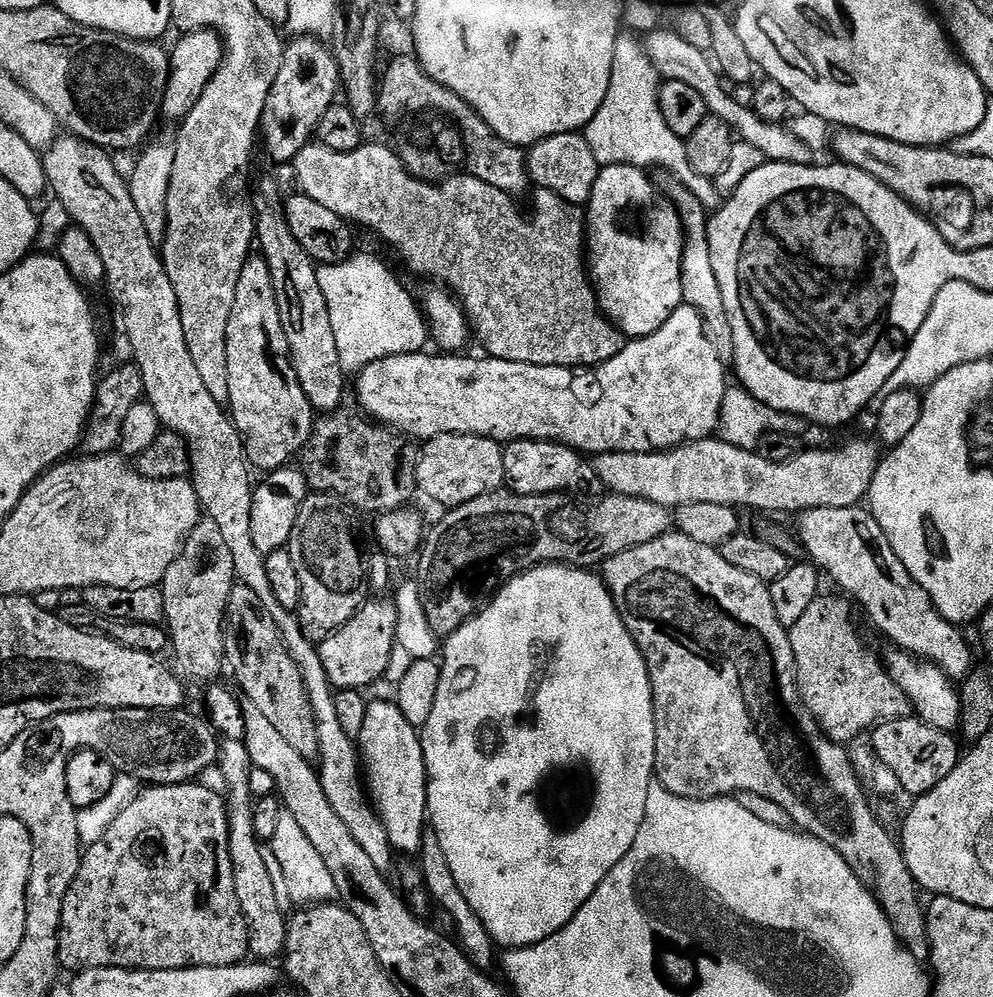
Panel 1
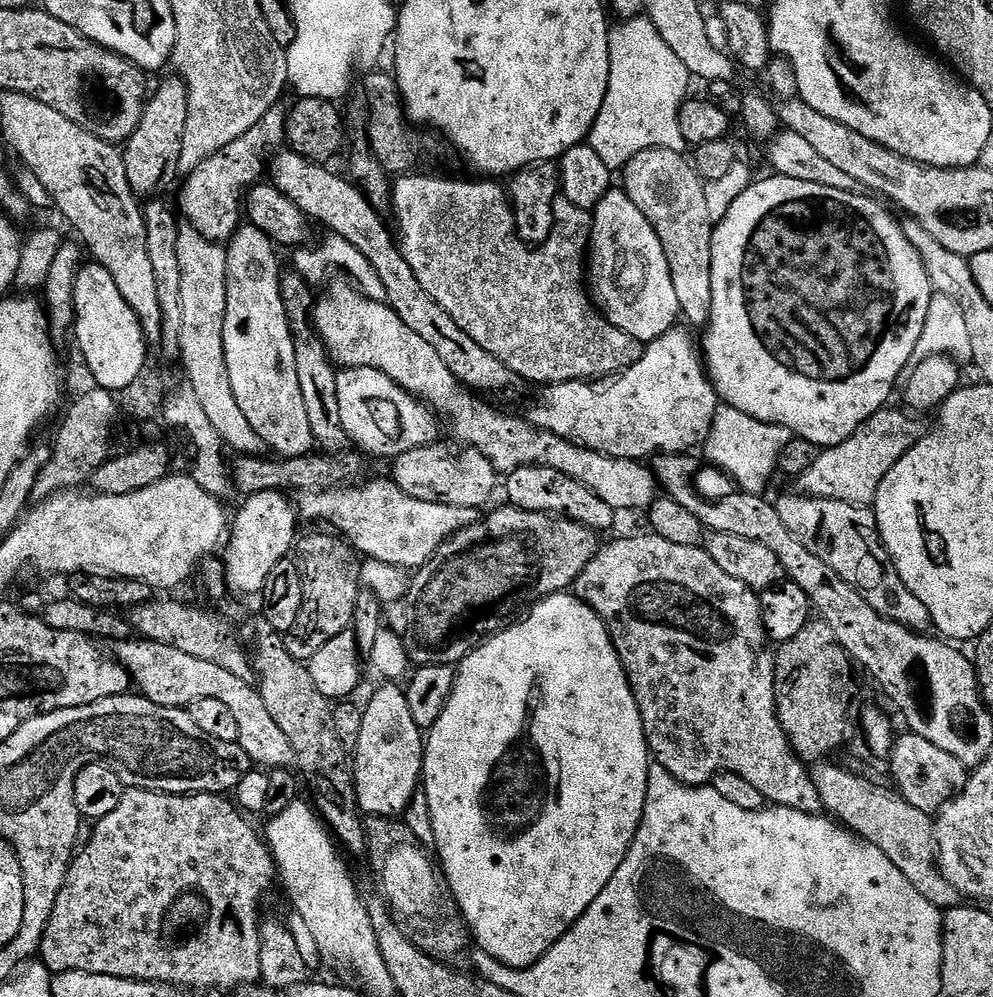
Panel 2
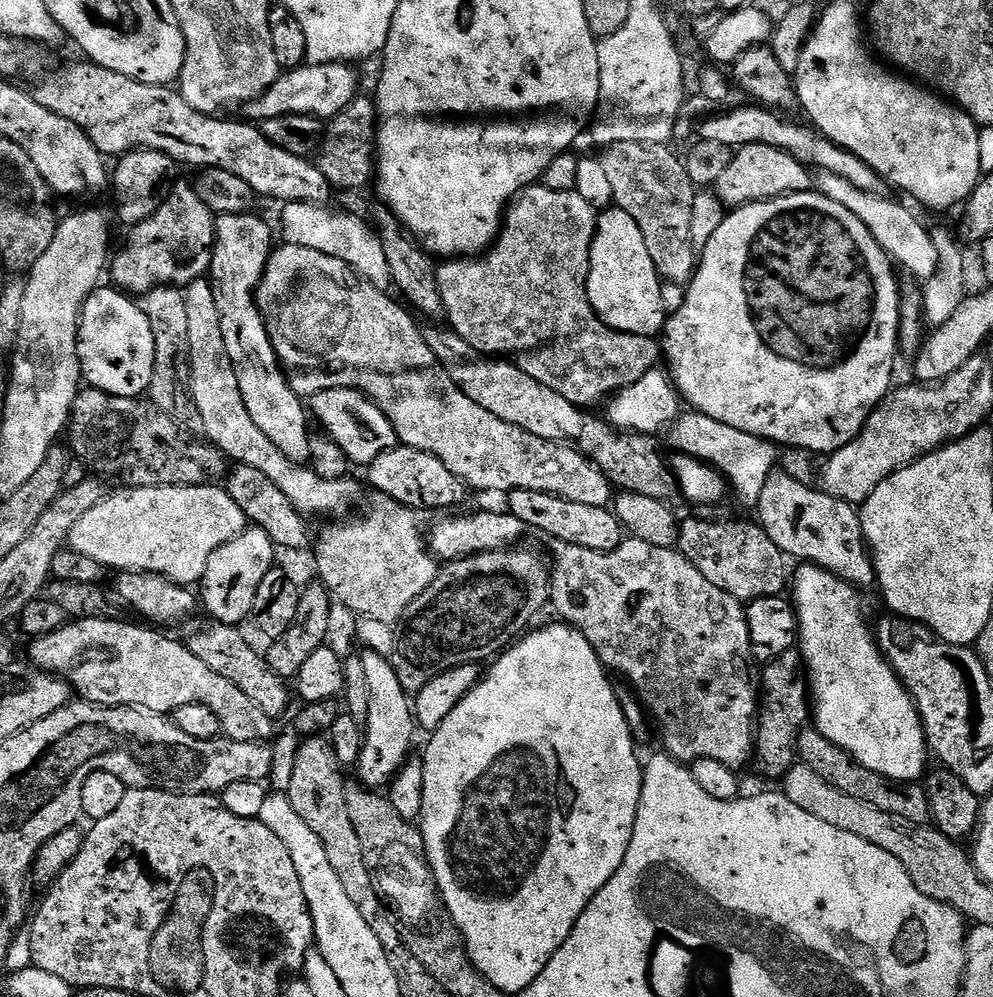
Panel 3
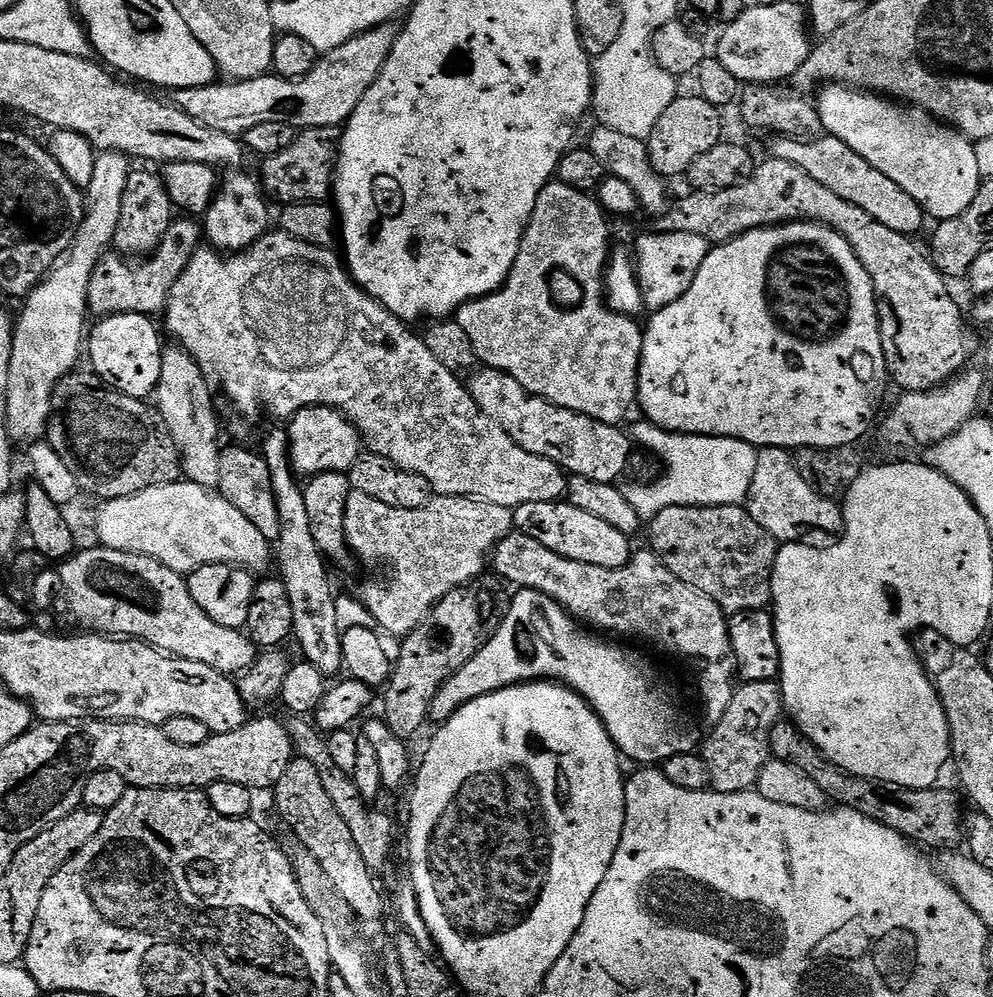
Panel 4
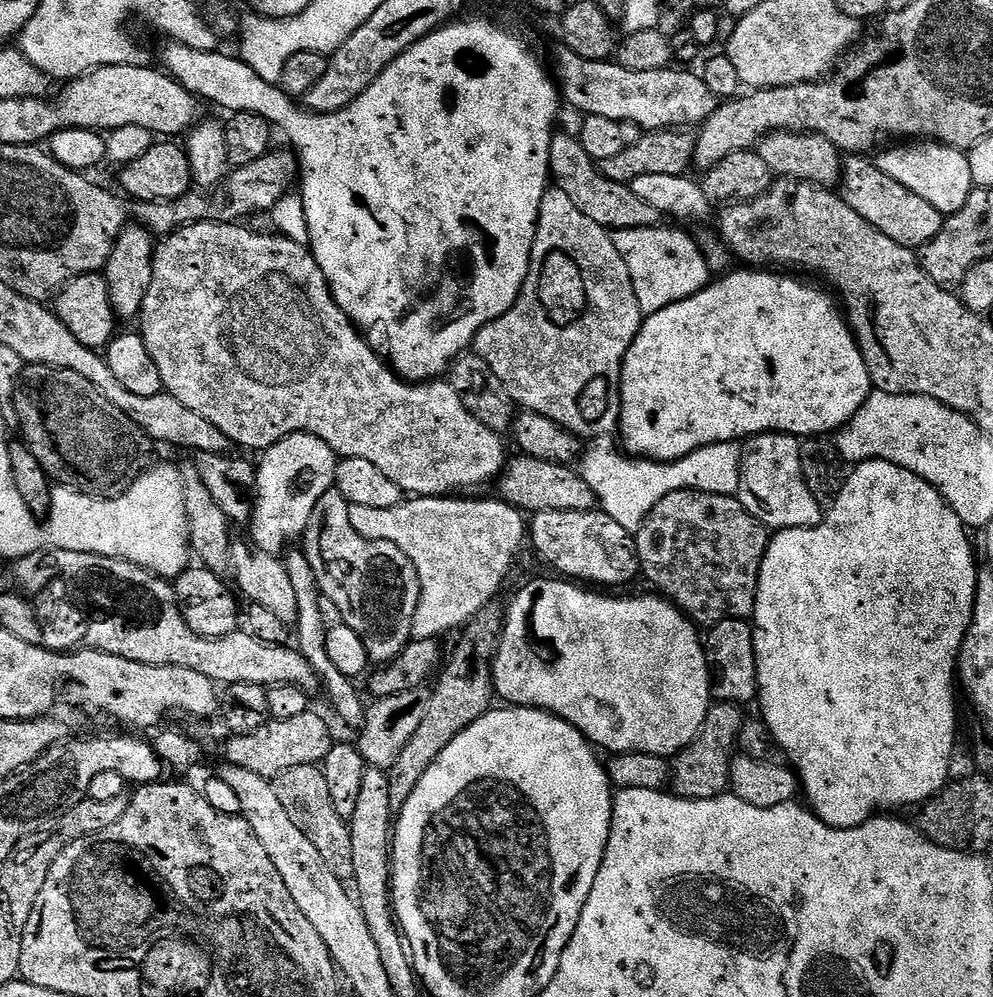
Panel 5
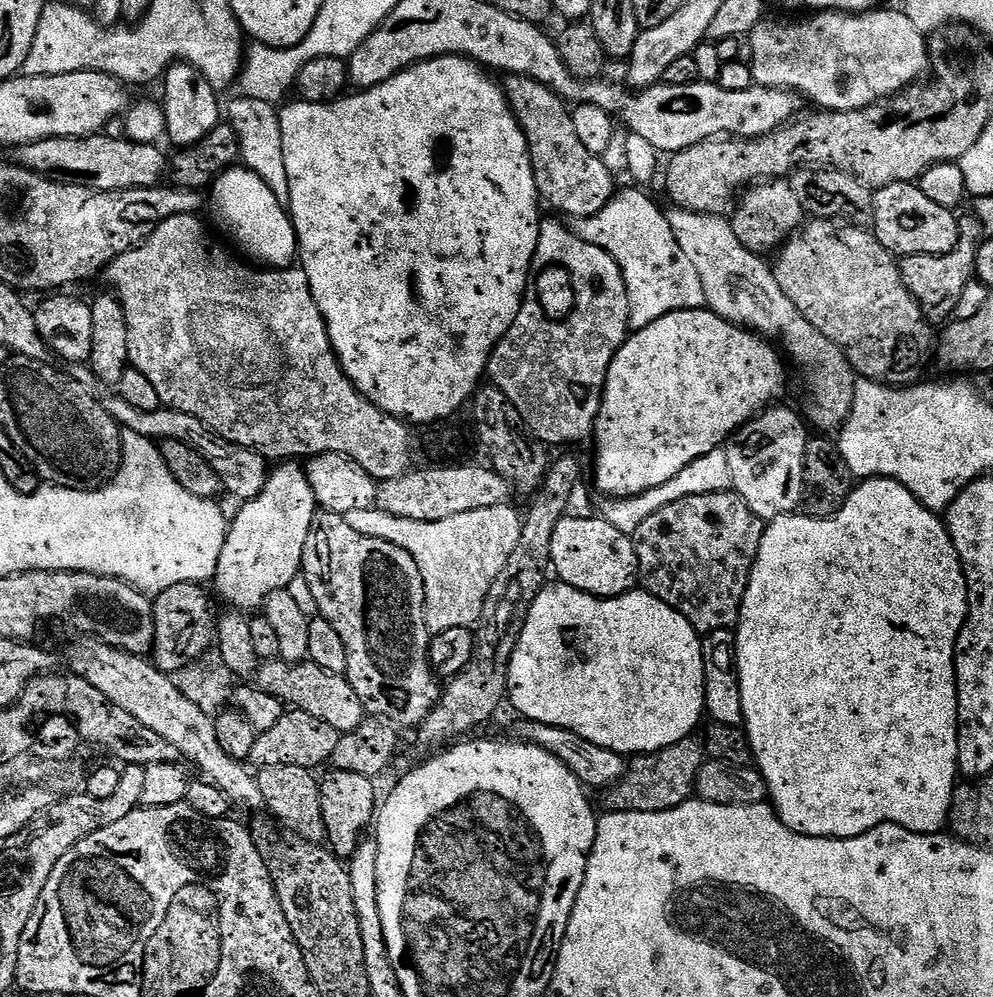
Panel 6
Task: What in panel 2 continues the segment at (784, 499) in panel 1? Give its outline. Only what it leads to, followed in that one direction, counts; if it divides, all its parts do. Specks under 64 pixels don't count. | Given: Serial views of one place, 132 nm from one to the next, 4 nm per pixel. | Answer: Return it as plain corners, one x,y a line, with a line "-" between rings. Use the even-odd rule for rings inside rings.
348,284
330,285
328,293
315,301
310,313
316,335
320,337
337,369
382,370
382,374
402,386
409,396
424,401
437,417
448,416
448,424
453,434
461,440
461,445
482,454
496,467
497,473
507,474
537,464
539,468
556,470
566,474
566,478
580,482
598,498
602,498
602,502
621,513
631,508
651,508
658,496
658,485
651,469
641,461
610,458
594,450
586,450
558,438
556,434
534,427
527,419
506,416
483,404
479,395
473,394
458,378
454,378
454,374
450,374
441,356
420,335
414,334
414,330
410,330
410,326
398,318
388,303
371,300
359,287
-
888,411
875,412
853,436
846,438
846,442
823,449
817,455
814,466
810,466
810,470
806,470
806,474
798,478
799,491
803,495
816,496
820,500
837,500
861,506
875,505
882,478
886,478
886,474
894,470
898,461
920,441
926,431
925,425
911,420
916,418
907,411

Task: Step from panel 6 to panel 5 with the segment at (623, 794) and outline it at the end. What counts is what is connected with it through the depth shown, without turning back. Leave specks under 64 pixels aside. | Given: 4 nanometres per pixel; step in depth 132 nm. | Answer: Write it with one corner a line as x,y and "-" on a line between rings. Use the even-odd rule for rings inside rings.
713,703
700,732
681,752
676,753
670,764
670,788
673,793
687,800
712,800
729,791
730,766
738,752
738,737
744,721
739,704

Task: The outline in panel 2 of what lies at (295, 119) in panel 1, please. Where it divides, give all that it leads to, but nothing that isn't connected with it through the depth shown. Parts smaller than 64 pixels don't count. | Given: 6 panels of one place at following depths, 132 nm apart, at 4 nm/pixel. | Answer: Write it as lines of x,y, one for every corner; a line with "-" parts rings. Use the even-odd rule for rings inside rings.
277,106
266,110
266,114
242,134
230,146
218,150
202,166
187,173
184,189
180,192
180,208
189,225
198,230
207,240
227,242
240,229
242,213
245,211
246,190
252,188
265,175
266,161
285,147
286,122
288,113

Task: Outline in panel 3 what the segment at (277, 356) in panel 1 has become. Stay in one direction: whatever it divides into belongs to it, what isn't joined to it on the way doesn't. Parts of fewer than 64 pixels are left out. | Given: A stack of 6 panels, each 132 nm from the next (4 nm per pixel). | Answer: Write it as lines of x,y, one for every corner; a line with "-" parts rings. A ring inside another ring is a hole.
247,212
217,219
210,283
218,302
218,314
222,318
226,354
230,354
234,374
238,374
238,390
242,390
242,400
246,402
246,410
250,410
250,418
254,418
258,430
262,430
262,434
266,434
266,438
270,438
270,442
274,442
274,446
278,446
290,462
307,465
312,459
310,446
313,433
308,432
310,416
305,401
292,389
288,373
280,367
280,359
264,324
264,315
256,304
256,287
264,277
268,259
274,251
273,225
271,228
256,215

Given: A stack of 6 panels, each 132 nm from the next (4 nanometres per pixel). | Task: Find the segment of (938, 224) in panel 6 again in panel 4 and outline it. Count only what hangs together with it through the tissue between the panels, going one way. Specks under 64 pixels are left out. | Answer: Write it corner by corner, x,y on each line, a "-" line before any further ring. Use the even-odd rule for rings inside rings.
827,134
817,135
815,138
797,138
795,136
773,135
768,144
767,155
773,160
791,162
793,166
798,166
798,170
806,170
814,182
822,182
826,190
838,194
838,198
846,198
846,202
854,202
854,206
859,206
861,210
866,210
870,218
878,218
882,226
887,226
890,230
898,230
898,234
915,237
916,231
926,223
926,217
922,206
898,186
898,182
893,182
882,174
882,170
874,170
866,158
862,158
842,138

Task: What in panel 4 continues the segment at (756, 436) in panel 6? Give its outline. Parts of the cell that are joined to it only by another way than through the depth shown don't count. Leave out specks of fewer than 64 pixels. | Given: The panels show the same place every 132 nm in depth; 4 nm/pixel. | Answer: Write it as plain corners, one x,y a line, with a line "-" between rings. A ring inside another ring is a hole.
762,448
757,451
754,466
754,480
746,507
750,518
762,526
777,541
788,542
799,528
817,528
820,532
839,533
844,527
844,513
835,499
817,494
798,474
798,466
793,453
787,448

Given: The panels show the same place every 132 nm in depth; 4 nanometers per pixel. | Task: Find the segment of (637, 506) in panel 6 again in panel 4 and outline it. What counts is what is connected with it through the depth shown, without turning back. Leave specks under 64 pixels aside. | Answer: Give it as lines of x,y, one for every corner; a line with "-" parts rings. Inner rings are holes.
637,420
637,424
627,425
626,428
633,445
640,447
641,444
646,451
653,452
664,463
664,473
653,484
632,484
623,489
630,506
634,506
641,518
657,516
670,506
730,506
743,505
747,501
750,482
754,480
757,454
757,449
751,444
729,436
692,436
685,432
671,432
651,424
649,420

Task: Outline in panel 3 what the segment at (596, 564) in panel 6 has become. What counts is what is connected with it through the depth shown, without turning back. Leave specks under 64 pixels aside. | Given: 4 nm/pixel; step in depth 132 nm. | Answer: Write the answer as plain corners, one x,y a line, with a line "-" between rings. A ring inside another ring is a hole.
514,490
507,493
507,511
519,518
529,530
545,532
545,537
561,540
574,546
586,546
586,550
609,552
626,538
624,527
611,507
586,506
582,502
570,502
561,496
546,494
538,490

